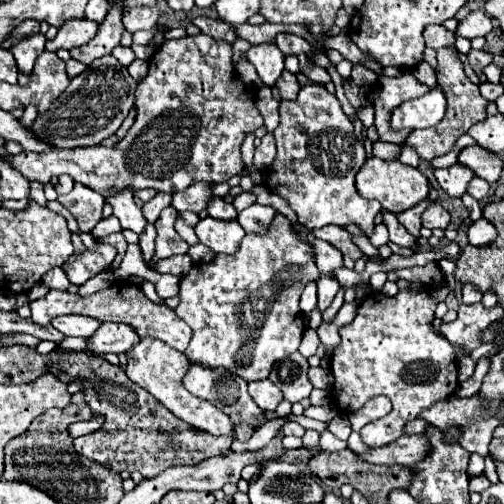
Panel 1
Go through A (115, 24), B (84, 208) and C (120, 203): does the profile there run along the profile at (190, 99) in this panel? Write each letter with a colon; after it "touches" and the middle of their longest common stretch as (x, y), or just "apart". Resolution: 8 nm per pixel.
A: apart
B: touches (90, 188)
C: touches (119, 191)

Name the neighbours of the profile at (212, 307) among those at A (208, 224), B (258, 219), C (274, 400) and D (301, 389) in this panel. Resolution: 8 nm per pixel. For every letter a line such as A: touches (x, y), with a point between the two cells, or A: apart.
A: touches (236, 248)
B: touches (267, 229)
C: touches (257, 380)
D: touches (279, 361)

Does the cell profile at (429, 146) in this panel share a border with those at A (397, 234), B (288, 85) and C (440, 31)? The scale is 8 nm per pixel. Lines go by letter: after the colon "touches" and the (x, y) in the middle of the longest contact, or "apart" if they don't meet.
A: apart
B: apart
C: touches (445, 47)

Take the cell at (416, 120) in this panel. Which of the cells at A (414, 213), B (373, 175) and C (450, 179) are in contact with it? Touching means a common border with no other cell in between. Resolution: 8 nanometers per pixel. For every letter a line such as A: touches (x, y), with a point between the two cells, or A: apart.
A: apart
B: apart
C: apart

